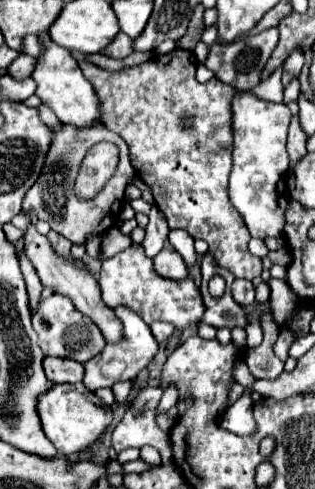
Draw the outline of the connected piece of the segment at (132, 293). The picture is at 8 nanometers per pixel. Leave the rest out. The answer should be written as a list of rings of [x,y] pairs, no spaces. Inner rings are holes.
[[[131,244],[129,248],[115,254],[113,258],[103,260],[99,284],[103,290],[103,302],[109,308],[115,308],[119,304],[129,306],[133,312],[137,312],[145,320],[145,324],[153,324],[161,320],[183,330],[191,324],[199,324],[203,318],[205,306],[203,306],[203,298],[199,294],[197,284],[191,278],[183,278],[175,282],[155,274],[153,260],[143,254],[141,244]]]

